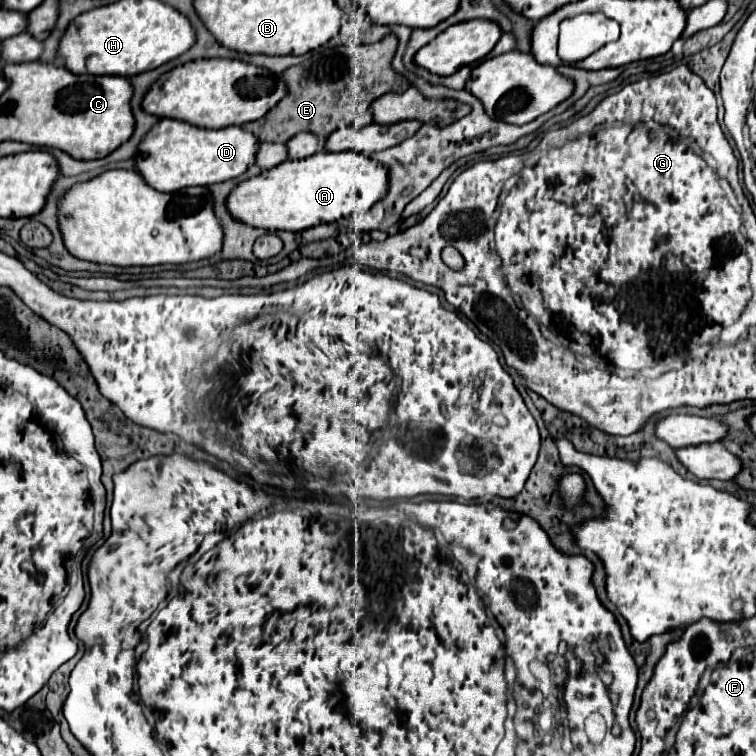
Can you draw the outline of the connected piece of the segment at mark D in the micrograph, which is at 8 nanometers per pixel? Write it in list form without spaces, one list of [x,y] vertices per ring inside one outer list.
[[[161,118],[139,146],[137,168],[145,182],[159,192],[177,192],[189,186],[211,186],[237,178],[255,164],[259,140],[241,126],[219,130],[199,128],[183,120]]]

